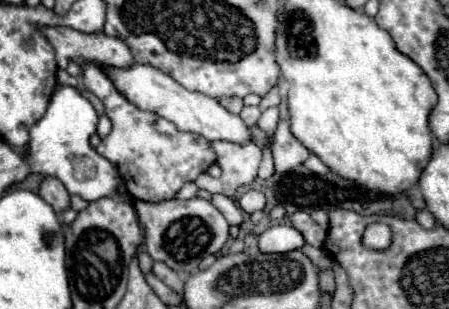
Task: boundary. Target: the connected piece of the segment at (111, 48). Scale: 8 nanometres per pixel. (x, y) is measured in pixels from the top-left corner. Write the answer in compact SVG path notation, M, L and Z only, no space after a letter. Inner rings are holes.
M41 26L37 30L55 48L59 68L67 68L69 60L79 64L95 60L113 66L127 66L133 62L129 48L119 38L105 34L81 34L67 26Z

